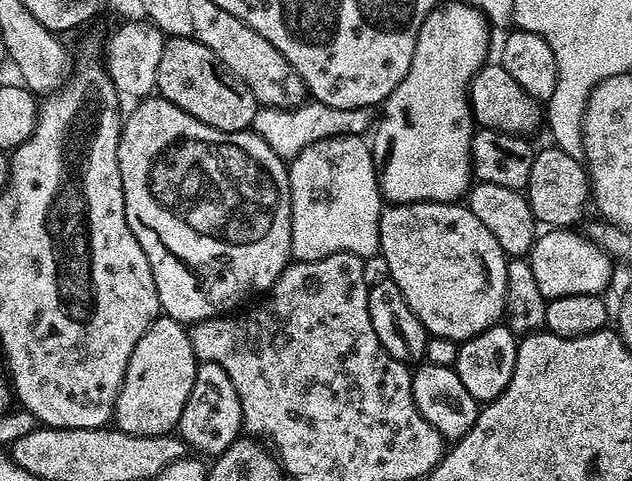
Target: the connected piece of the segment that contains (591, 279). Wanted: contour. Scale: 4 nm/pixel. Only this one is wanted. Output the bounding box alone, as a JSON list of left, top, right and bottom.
[527,228,614,301]

